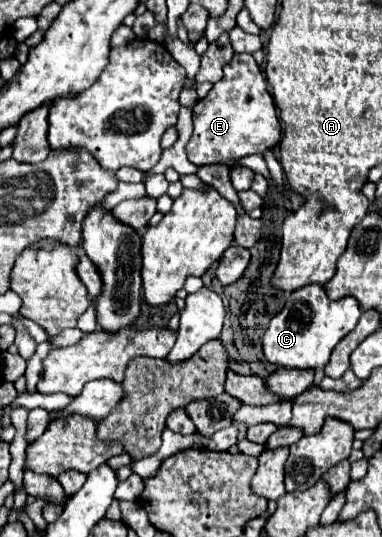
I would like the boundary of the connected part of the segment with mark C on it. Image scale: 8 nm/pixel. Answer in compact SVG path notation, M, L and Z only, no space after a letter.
M318 284L304 286L286 296L286 304L280 314L270 320L266 334L262 338L264 356L268 362L278 364L282 368L298 368L298 370L318 370L324 368L330 360L334 346L354 330L362 310L354 298L330 300L326 290Z

